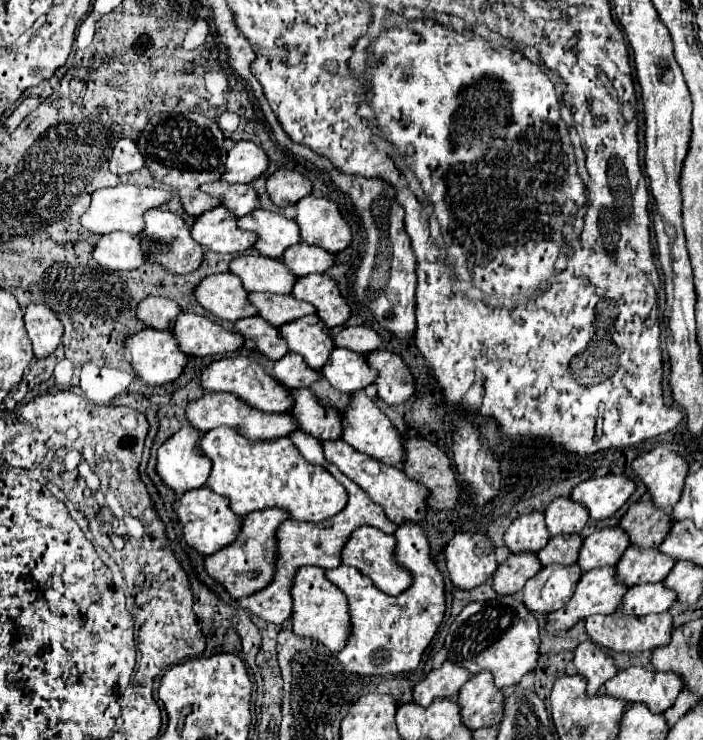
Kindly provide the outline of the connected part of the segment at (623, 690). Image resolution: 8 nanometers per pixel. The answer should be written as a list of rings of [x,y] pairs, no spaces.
[[[628,667],[618,671],[606,685],[604,693],[626,699],[628,703],[644,703],[650,711],[662,713],[674,705],[684,681],[674,671],[654,671],[648,667]]]

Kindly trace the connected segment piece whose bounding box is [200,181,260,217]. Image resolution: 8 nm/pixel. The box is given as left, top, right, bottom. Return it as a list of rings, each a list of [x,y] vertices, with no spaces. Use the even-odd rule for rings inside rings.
[[[214,181],[206,183],[200,187],[202,191],[210,193],[212,197],[222,199],[222,205],[232,209],[238,217],[248,215],[252,209],[260,207],[258,193],[252,185],[240,185],[240,183],[224,183],[224,181]]]

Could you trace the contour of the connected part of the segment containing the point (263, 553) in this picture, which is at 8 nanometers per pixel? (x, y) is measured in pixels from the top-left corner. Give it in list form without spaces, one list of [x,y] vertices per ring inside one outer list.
[[[280,507],[248,513],[244,517],[244,527],[238,539],[232,545],[206,557],[204,567],[208,575],[220,581],[234,599],[242,599],[254,595],[256,591],[262,591],[268,585],[268,581],[272,581],[272,575],[276,571],[276,531],[280,523],[286,521],[288,517],[290,517],[288,511]]]

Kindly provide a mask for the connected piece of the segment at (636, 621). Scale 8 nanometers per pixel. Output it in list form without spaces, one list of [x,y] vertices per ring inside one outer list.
[[[616,611],[614,615],[592,615],[586,619],[586,633],[594,643],[604,649],[612,651],[626,651],[626,653],[642,653],[660,645],[668,645],[672,633],[672,615],[670,613],[656,613],[656,615],[624,615]]]

